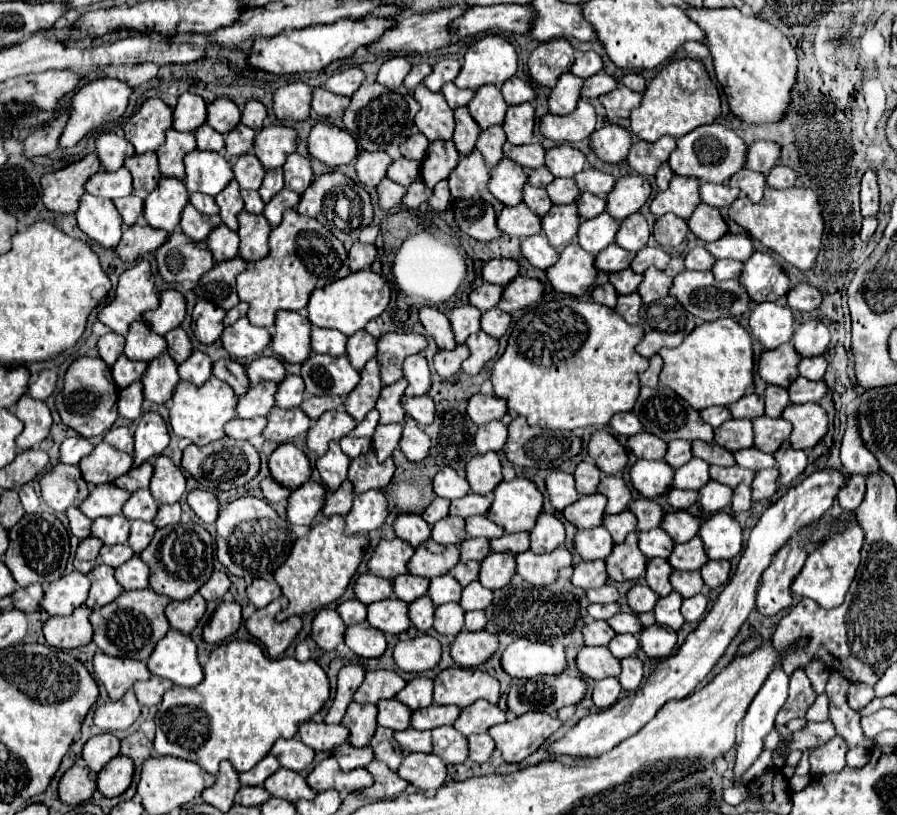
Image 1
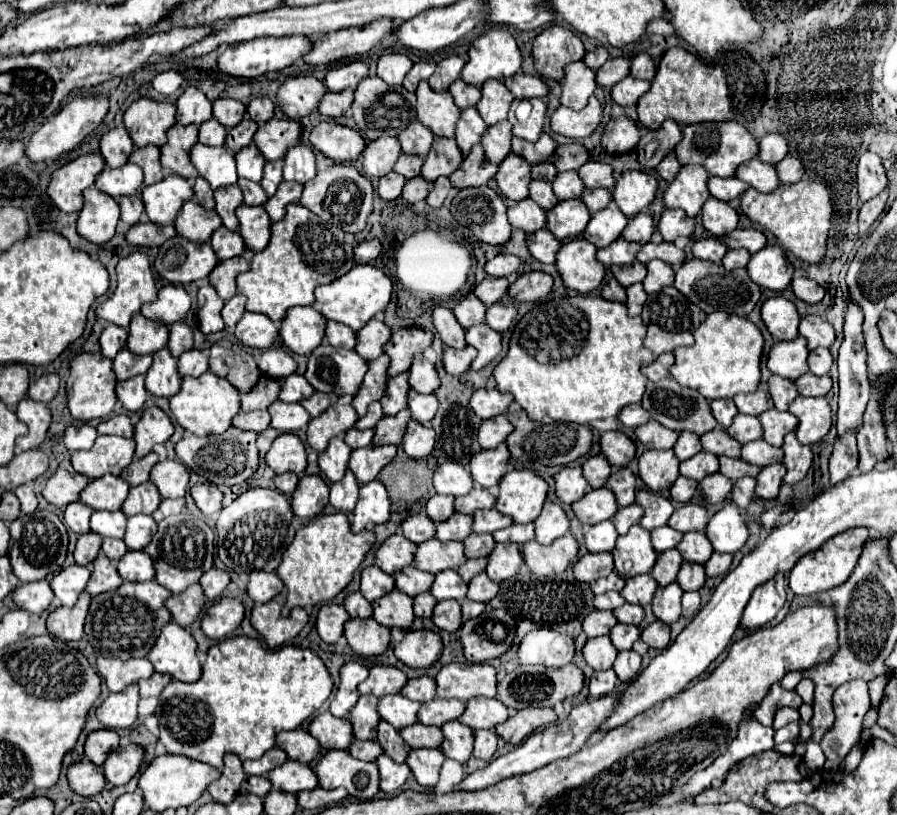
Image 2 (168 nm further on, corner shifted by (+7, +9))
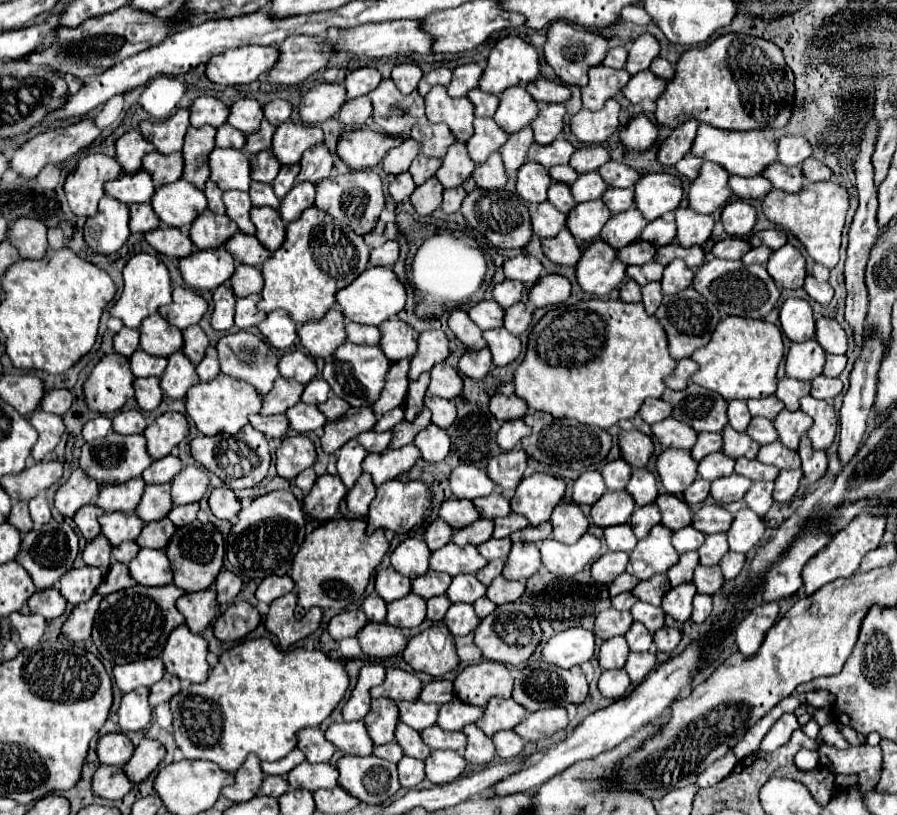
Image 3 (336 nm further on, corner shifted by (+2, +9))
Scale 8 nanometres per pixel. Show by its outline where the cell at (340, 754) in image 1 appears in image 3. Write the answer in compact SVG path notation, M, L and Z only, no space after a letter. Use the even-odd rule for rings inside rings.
M392 741L392 743L386 743L386 745L374 747L374 755L376 755L376 757L382 757L382 759L386 759L386 761L398 763L398 761L404 757L404 751L402 751L402 747L400 747L396 741Z

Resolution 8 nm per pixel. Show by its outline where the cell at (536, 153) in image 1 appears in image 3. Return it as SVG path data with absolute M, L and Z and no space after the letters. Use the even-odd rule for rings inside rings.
M558 137L554 143L550 143L550 147L542 147L534 143L534 147L530 147L528 151L528 161L538 161L546 169L550 169L554 165L566 165L572 153L574 153L574 145L564 137Z

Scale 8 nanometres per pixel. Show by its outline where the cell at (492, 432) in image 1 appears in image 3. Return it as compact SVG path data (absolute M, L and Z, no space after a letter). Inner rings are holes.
M516 419L516 421L506 421L500 431L498 431L498 445L504 449L504 451L510 451L514 447L518 447L518 443L528 437L532 433L532 429L522 421L522 419Z

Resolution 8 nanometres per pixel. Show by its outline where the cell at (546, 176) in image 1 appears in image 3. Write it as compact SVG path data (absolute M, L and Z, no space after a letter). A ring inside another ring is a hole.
M558 165L558 167L552 167L550 169L550 177L558 183L566 183L566 185L572 185L576 179L578 179L578 173L570 167L570 165Z

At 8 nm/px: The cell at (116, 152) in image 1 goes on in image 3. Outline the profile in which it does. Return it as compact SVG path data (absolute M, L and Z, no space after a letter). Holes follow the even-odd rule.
M128 131L116 141L116 159L126 173L136 173L142 167L142 157L154 151L154 145L140 131Z

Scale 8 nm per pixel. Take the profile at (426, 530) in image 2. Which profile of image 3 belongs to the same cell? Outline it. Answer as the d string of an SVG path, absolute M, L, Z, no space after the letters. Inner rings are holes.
M436 519L436 521L430 523L430 527L426 529L426 533L424 533L424 541L428 543L430 551L436 551L436 549L448 545L448 543L452 541L452 535L454 535L454 529L452 529L446 521Z

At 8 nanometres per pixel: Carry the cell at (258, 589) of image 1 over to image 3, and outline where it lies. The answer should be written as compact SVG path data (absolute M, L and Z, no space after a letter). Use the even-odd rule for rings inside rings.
M268 575L268 577L262 579L262 583L258 585L256 597L258 597L258 601L262 601L262 603L272 603L274 599L278 599L278 597L290 593L290 591L294 591L294 581L292 581L290 575L282 575L282 577L278 577L278 575Z

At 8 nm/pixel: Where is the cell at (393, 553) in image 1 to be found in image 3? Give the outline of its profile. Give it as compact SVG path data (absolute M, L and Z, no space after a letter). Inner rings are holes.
M410 537L406 541L402 541L396 551L392 553L392 567L410 577L410 579L416 579L418 575L424 575L428 569L430 569L430 555L432 551L428 549L426 541L420 539L420 537Z

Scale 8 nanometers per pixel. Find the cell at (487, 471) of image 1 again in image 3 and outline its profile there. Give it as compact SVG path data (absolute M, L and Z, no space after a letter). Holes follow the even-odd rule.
M512 449L490 459L488 475L502 489L516 489L524 477L528 455L522 449Z

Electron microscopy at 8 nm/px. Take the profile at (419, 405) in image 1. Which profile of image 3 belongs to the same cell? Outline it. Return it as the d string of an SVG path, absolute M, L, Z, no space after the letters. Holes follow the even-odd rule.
M426 395L424 405L432 411L432 423L434 425L438 425L442 429L448 429L456 421L456 405L454 405L454 401Z

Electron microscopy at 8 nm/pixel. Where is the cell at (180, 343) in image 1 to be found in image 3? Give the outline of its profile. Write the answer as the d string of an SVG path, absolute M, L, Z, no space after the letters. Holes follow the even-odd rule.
M190 325L188 329L182 331L182 335L184 335L184 349L182 349L182 353L184 353L194 365L198 365L198 363L204 359L206 347L208 347L208 343L210 343L208 335L202 331L200 325Z

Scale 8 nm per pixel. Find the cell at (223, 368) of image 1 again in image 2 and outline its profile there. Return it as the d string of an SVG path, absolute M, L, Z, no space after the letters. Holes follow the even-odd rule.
M217 341L211 347L209 369L215 375L225 377L239 393L247 393L261 377L255 357L241 345L233 345L229 341Z

